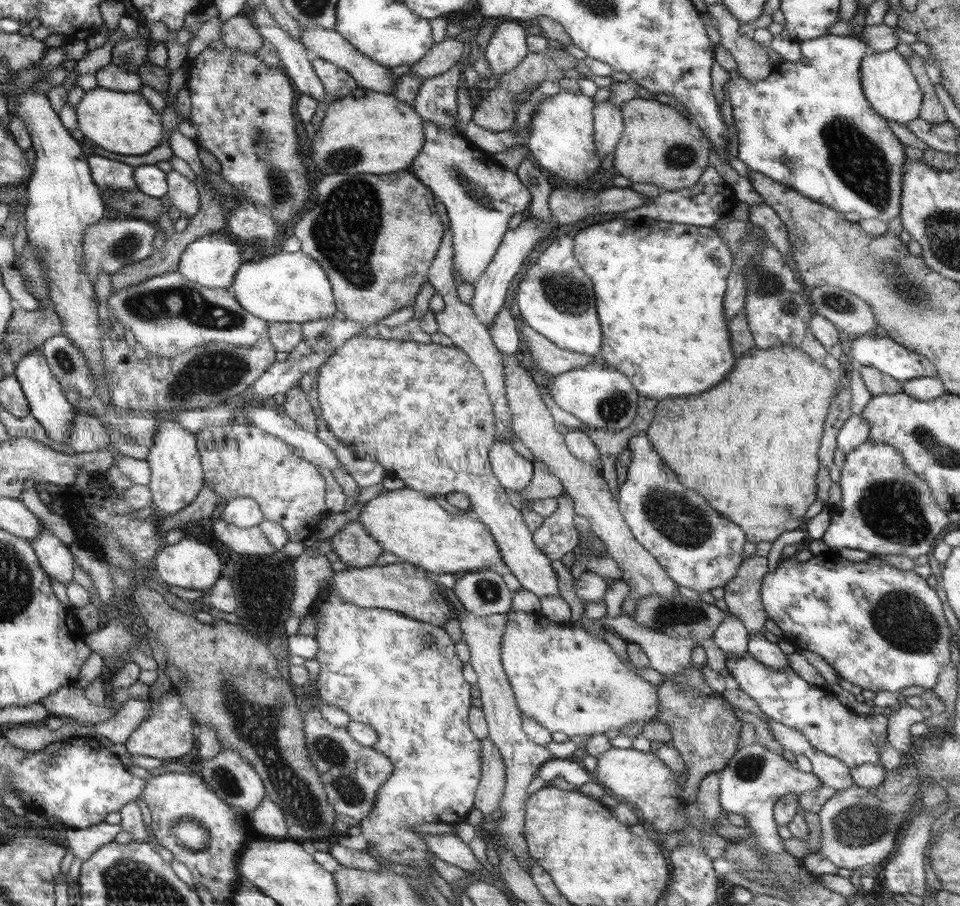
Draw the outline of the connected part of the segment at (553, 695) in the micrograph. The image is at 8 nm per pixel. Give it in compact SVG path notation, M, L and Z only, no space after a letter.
M511 610L507 618L508 626L501 639L501 662L523 716L534 718L551 733L564 732L572 737L620 730L658 715L661 700L657 696L657 686L637 676L634 669L622 662L604 640L592 638L584 628L570 628L570 623L566 624L566 628L564 625L548 624L546 618L536 616L536 613Z

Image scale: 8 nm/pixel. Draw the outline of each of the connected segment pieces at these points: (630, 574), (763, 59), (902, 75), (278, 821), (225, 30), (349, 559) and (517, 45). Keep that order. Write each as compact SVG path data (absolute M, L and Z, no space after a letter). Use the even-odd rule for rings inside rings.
M503 354L504 373L506 373L506 399L512 416L512 430L525 446L532 451L534 459L548 465L550 471L562 481L564 493L572 497L574 514L577 519L586 518L592 525L594 534L606 544L608 554L622 570L621 579L630 586L630 593L622 603L623 613L632 614L636 602L644 596L664 596L670 598L678 592L678 585L669 576L664 567L648 552L631 533L631 530L619 510L619 504L610 492L610 486L596 468L578 460L566 446L563 435L558 432L548 406L540 396L539 387L532 379L528 369L520 363L520 355Z
M720 1L707 5L707 12L714 16L720 33L720 46L724 46L738 64L738 76L756 81L768 77L776 64L770 61L768 49L754 41L751 36L738 33L737 18Z
M892 49L886 52L870 51L861 62L861 82L865 97L873 109L884 118L890 118L906 127L910 120L919 118L923 90L910 72L910 65L900 51Z
M264 796L256 810L250 815L254 830L270 840L288 840L288 826L282 808L270 797Z
M246 12L222 21L220 40L226 47L250 52L258 51L265 44L260 30L254 26L252 18Z
M356 516L335 532L331 537L331 545L332 550L340 557L339 560L347 562L347 568L374 565L383 554L380 543L356 520Z
M517 20L495 26L490 42L484 47L484 55L495 77L515 69L529 53L526 24Z

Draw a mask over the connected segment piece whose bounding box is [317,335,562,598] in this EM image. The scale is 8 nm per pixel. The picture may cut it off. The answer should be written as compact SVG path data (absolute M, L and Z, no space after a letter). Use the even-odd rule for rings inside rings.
M354 336L348 339L337 351L336 354L330 356L322 366L318 368L318 402L322 408L324 421L344 445L348 446L358 460L374 461L386 471L393 472L397 478L403 480L404 486L423 492L435 498L436 494L464 493L470 499L470 514L482 521L490 533L493 534L494 541L501 550L502 560L506 566L509 566L511 573L516 576L524 590L533 592L536 596L560 596L558 589L558 580L561 576L554 570L553 561L546 553L538 549L537 543L534 542L533 532L530 531L526 523L524 523L523 512L516 509L510 504L510 499L506 496L505 487L500 483L497 475L493 472L492 462L490 462L489 453L494 442L496 441L496 426L494 412L492 408L492 400L488 396L486 390L486 382L482 376L478 366L471 361L471 358L460 348L456 346L443 346L436 343L424 344L416 341L408 340L390 340L384 338L370 338L370 336Z

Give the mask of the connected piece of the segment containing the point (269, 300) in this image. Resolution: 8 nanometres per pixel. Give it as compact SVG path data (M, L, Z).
M279 251L272 256L244 261L228 290L236 295L238 303L246 311L267 323L302 324L320 318L332 318L337 311L333 286L327 272L316 259L302 251Z

